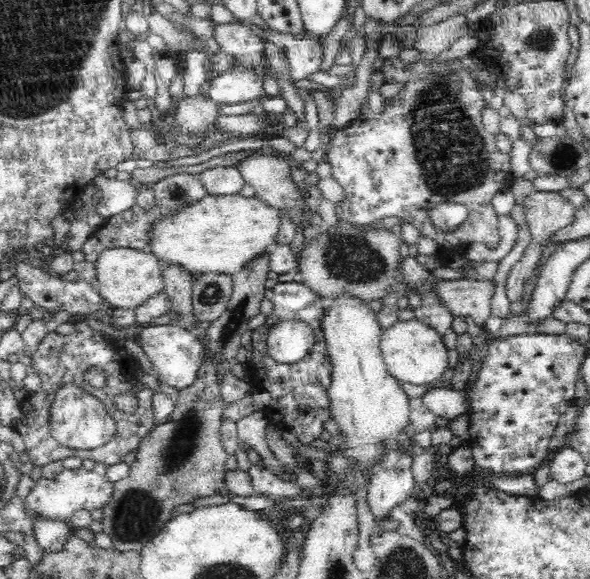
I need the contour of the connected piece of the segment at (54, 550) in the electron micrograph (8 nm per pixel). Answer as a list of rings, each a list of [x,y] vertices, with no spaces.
[[[40,520],[38,524],[33,525],[33,531],[35,540],[44,551],[44,555],[48,556],[61,554],[73,532],[68,523],[54,520]]]

